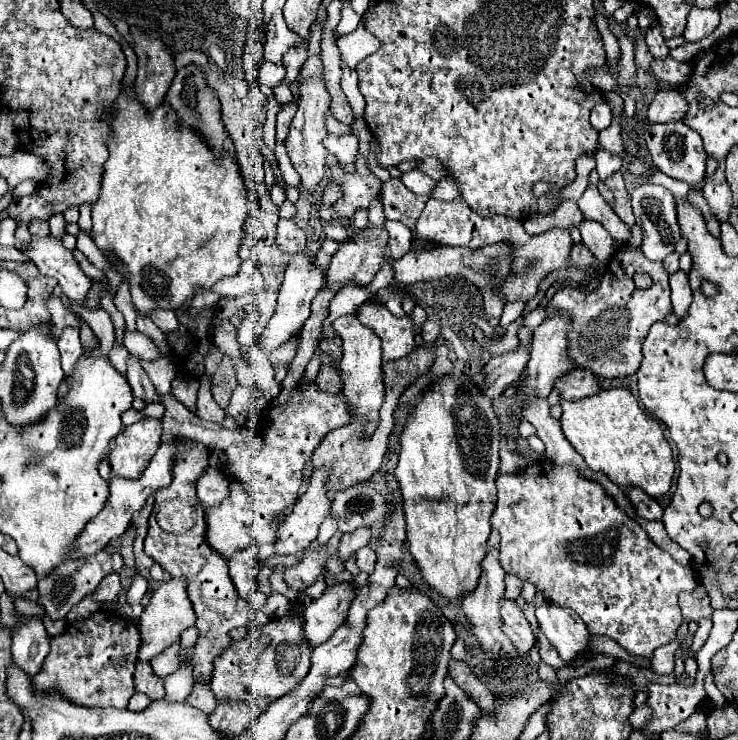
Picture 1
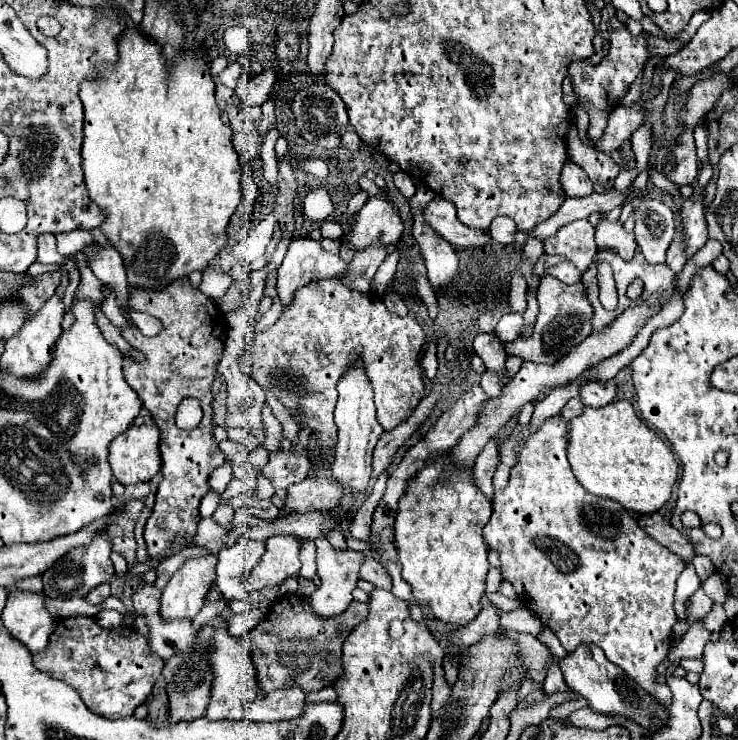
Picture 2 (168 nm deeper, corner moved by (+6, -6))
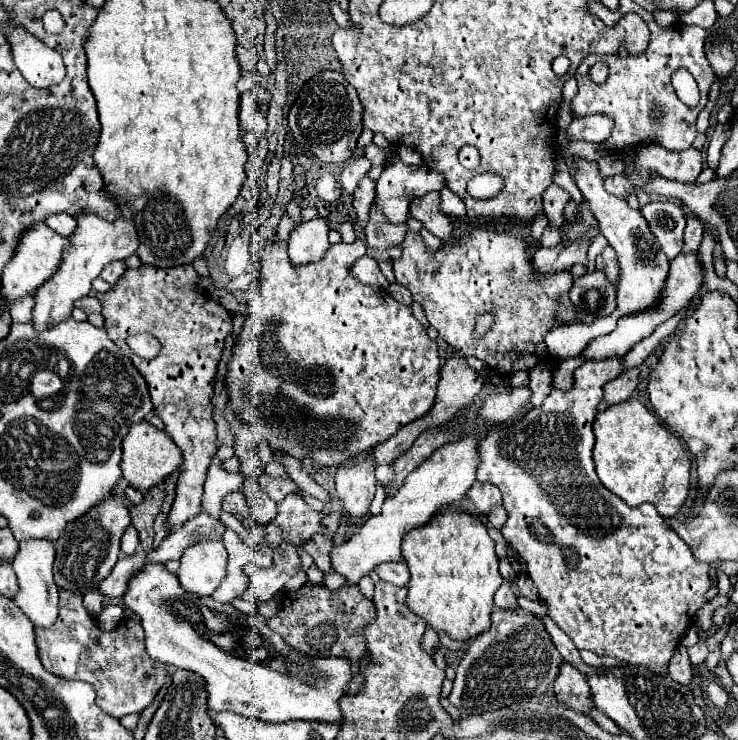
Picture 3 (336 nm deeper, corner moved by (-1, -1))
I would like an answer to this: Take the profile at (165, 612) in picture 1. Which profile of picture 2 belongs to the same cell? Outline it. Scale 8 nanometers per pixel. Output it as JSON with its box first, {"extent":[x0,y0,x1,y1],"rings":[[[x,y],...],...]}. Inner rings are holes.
{"extent":[160,555,216,619],"rings":[[[214,555],[198,557],[180,567],[168,581],[160,599],[162,619],[194,619],[204,605],[210,583],[216,581]]]}

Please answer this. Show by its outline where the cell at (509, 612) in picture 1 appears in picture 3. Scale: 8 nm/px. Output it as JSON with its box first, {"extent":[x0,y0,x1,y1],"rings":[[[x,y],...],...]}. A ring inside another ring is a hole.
{"extent":[553,662,595,716],"rings":[[[569,662],[561,664],[559,676],[553,682],[553,690],[561,704],[569,706],[571,710],[579,710],[579,714],[589,716],[595,710],[595,704],[591,702],[591,690],[587,690],[587,678]]]}

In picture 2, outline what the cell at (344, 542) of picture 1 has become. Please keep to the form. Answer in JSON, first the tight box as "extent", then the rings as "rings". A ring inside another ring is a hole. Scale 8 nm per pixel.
{"extent":[350,473,386,539],"rings":[[[382,473],[378,479],[376,479],[376,485],[370,493],[370,497],[364,501],[364,505],[356,511],[352,523],[350,523],[350,535],[354,539],[366,539],[370,535],[370,525],[372,525],[372,513],[380,501],[380,497],[384,495],[384,489],[386,489],[386,473]]]}

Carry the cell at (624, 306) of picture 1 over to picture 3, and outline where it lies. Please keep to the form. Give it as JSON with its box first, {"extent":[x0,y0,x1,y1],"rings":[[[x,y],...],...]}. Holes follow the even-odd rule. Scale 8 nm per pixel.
{"extent":[597,246,619,284],"rings":[[[607,246],[599,256],[597,256],[597,268],[607,274],[607,278],[617,284],[619,278],[619,264],[617,264],[617,254],[611,246]]]}

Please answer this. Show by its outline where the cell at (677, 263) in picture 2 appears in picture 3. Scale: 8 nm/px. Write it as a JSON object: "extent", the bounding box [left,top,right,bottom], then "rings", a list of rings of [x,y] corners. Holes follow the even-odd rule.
{"extent":[683,214,703,252],"rings":[[[687,214],[687,228],[685,228],[685,246],[683,252],[697,252],[701,238],[703,238],[703,222],[695,218],[695,214]]]}

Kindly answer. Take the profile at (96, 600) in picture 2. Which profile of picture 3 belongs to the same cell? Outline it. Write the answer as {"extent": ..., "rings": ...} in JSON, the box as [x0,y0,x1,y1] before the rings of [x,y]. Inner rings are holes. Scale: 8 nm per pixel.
{"extent":[83,590,103,618],"rings":[[[91,590],[91,592],[87,592],[85,596],[83,596],[83,606],[89,610],[89,614],[95,618],[95,616],[99,616],[99,612],[101,612],[101,602],[103,602],[103,596],[97,592],[97,590]]]}

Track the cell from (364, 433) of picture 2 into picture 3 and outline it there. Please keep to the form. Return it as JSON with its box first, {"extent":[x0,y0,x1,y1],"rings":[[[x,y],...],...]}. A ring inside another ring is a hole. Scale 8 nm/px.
{"extent":[335,458,375,522],"rings":[[[355,458],[351,466],[341,466],[335,476],[335,496],[343,504],[347,522],[363,518],[375,496],[373,458]]]}

